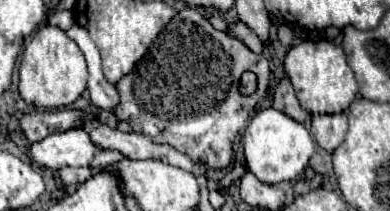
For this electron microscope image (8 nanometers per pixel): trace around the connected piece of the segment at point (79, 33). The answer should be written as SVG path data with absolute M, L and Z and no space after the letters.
M73 24L67 30L67 36L77 42L77 46L81 48L81 52L83 52L83 56L87 60L87 68L89 68L87 88L91 92L91 104L97 106L97 108L113 112L115 106L119 104L119 92L111 82L105 80L105 76L101 72L101 56L99 56L99 50L97 50L95 42L87 34L87 30L77 26L77 24Z

